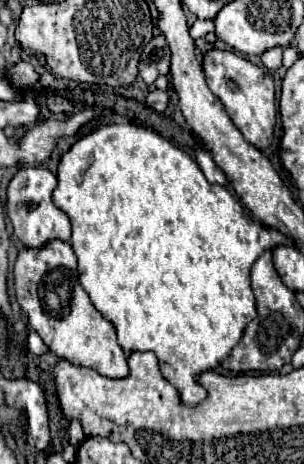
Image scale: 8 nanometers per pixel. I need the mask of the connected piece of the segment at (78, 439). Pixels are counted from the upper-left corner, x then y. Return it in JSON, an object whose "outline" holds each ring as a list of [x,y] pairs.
{"outline":[[[73,420],[73,422],[69,424],[69,440],[71,440],[71,444],[73,444],[75,448],[85,440],[83,428],[81,428],[81,424],[79,424],[77,420]]]}

